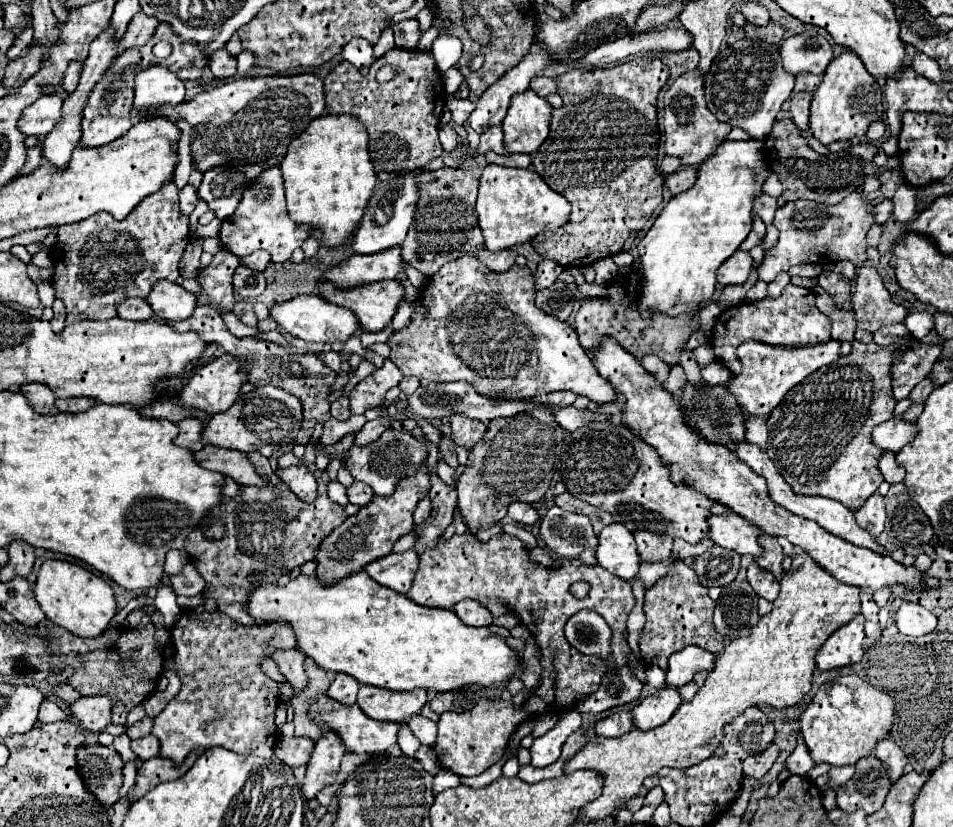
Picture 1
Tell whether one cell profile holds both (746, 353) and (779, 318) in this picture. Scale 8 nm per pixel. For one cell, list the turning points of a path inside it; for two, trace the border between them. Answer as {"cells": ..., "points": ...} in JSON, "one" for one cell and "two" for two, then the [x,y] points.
{"cells":"two","points":[[737,346],[737,343],[744,340],[755,340],[765,345],[784,348],[807,348],[808,346],[818,344],[827,344],[827,341],[831,339]]}

